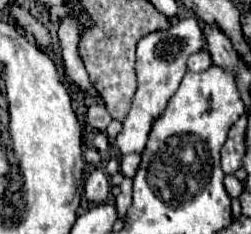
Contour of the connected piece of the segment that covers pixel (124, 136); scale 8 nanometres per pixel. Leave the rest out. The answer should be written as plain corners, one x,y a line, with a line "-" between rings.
197,17
179,19
169,29
149,33
137,43
137,83
139,83
139,87
137,87
137,93
133,99
133,107
131,107
127,119
123,121
123,131
117,135
117,147
123,155
143,151
151,123
161,115
167,101
177,91
183,75
187,73
189,55
201,51
203,45
205,45
205,33
203,33
203,25

